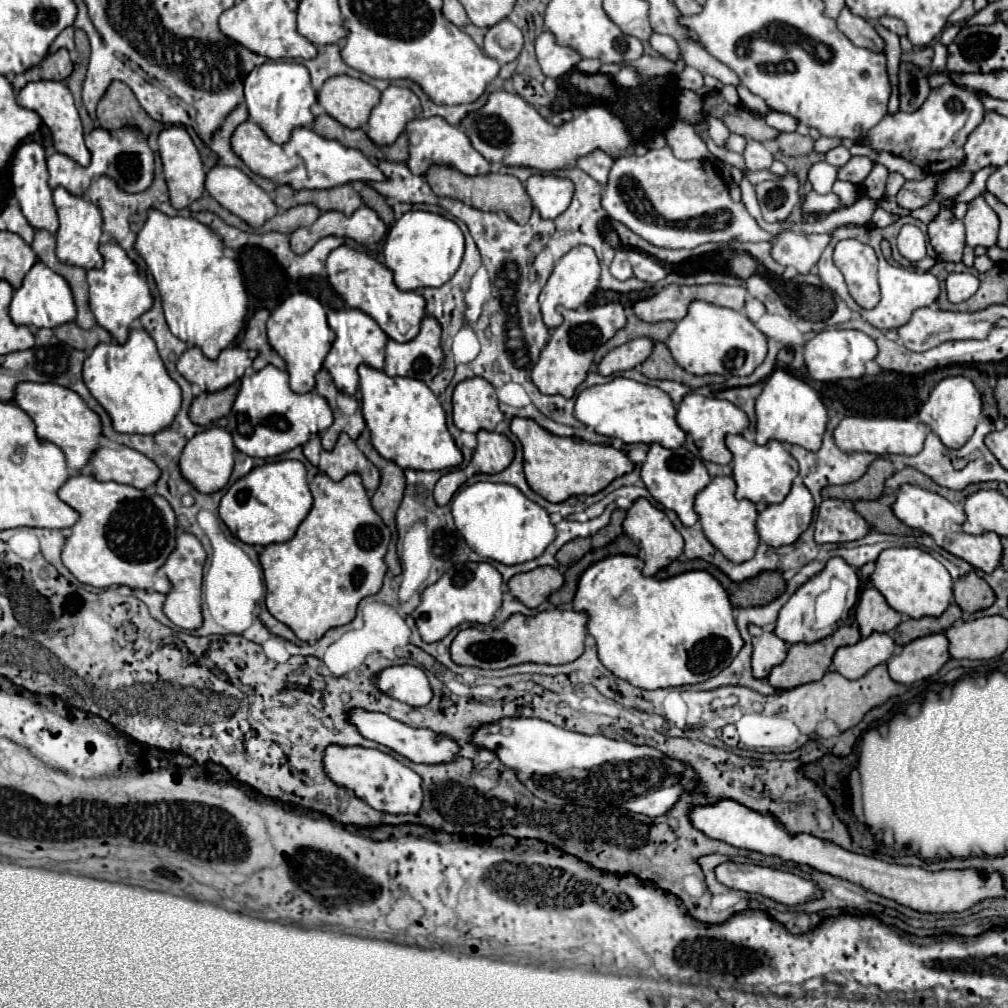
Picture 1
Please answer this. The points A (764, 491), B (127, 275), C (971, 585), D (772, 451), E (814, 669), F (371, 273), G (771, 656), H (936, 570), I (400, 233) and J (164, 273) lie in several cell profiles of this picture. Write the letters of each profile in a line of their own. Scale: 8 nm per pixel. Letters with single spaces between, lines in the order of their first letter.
A D
B
C
E
F
G
H
I
J

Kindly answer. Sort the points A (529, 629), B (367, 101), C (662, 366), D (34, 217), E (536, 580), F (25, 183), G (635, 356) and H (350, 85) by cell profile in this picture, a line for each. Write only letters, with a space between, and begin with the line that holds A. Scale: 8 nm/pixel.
A
B H
C
D F
E
G

